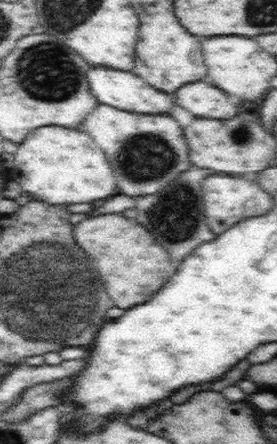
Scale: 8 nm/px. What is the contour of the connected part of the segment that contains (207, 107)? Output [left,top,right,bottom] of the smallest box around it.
[174,81,238,119]

